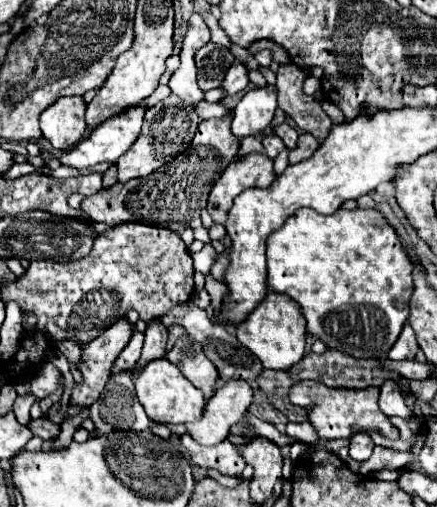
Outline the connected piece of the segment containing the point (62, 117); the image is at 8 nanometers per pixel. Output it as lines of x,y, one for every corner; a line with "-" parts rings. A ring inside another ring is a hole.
72,95
58,99
48,109
42,111
40,129
54,149
66,151
84,137
84,109
86,103
82,101
82,97

